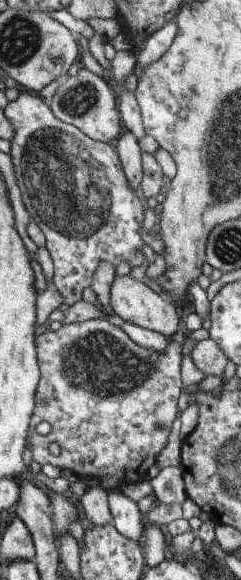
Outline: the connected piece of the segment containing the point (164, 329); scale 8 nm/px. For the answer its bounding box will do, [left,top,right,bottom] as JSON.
[110,274,183,337]

